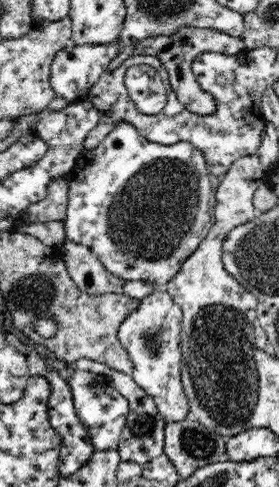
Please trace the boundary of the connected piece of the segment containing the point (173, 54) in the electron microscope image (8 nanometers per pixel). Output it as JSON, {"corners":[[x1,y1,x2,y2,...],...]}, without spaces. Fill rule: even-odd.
{"corners":[[192,27,179,28,174,34,166,36,154,36,143,38,139,42,134,42,129,46,125,46,109,64,109,71,119,68,124,60,130,56,145,55,156,56,163,63,168,72,170,85,176,92,177,98,181,104,189,111,200,115,210,115,216,109,216,102,211,99,211,95,203,91,196,82,192,64,197,56,201,56,203,52,220,52,221,54,237,54,244,49,244,42,241,38,230,36,215,29,199,29]]}

